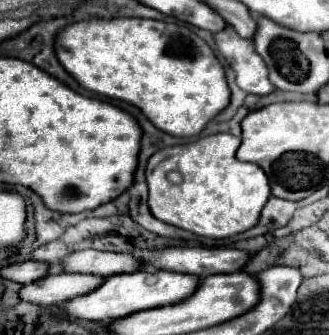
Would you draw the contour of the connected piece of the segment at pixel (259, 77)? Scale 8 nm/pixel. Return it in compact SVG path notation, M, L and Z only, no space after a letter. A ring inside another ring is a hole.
M229 25L229 29L215 33L215 43L219 53L237 73L237 85L245 93L253 95L269 95L275 91L267 77L267 65L261 61L259 53L255 51L253 41L245 41L237 35L237 31Z

